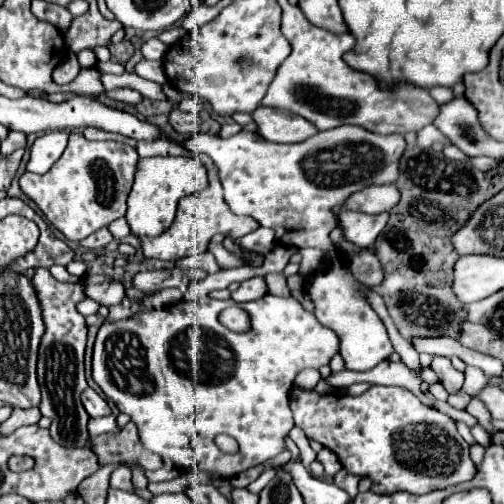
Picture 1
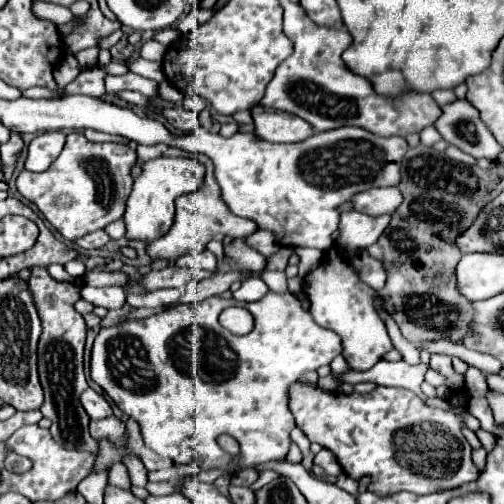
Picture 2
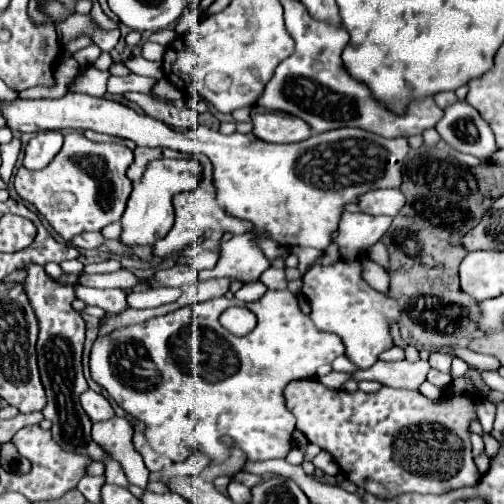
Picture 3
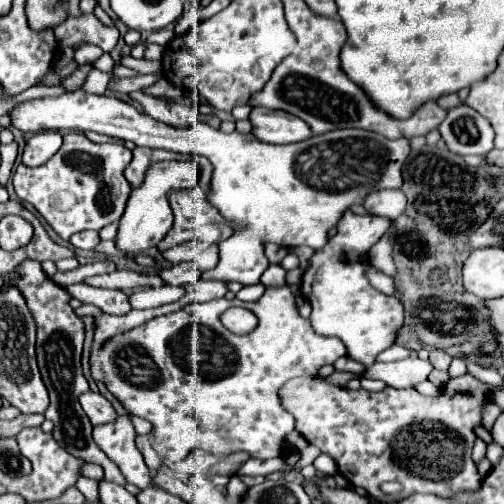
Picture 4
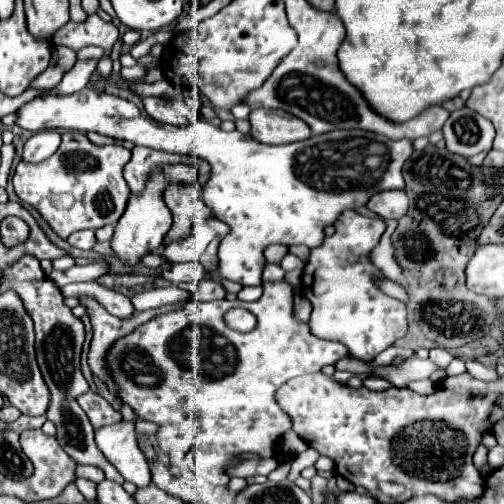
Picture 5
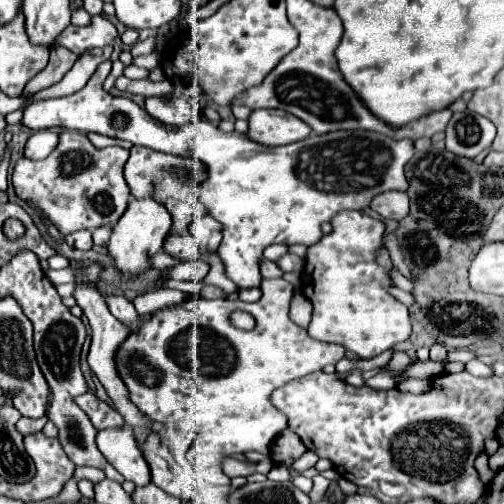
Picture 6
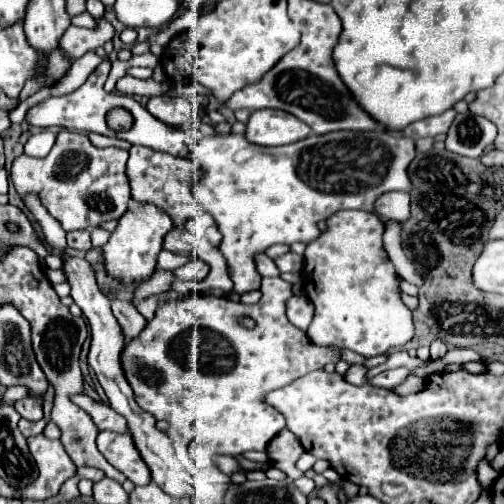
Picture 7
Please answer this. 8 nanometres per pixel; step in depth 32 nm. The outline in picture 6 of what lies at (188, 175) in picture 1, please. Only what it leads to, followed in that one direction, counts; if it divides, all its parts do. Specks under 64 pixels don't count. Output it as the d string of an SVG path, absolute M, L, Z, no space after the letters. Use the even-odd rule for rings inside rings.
M132 198L128 204L128 210L114 226L112 238L106 244L106 250L108 250L108 256L112 258L114 268L120 270L122 276L126 278L140 276L146 270L150 270L150 258L162 248L170 228L172 228L172 220L170 220L170 214L164 210L164 206L160 206L152 198L144 198L144 200Z

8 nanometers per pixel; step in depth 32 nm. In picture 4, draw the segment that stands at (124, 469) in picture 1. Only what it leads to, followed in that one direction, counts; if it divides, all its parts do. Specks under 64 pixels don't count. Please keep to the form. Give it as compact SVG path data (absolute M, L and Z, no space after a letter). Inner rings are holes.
M24 260L20 266L14 268L18 274L18 280L12 280L8 286L14 286L24 296L34 320L36 320L36 352L38 352L38 366L40 374L46 382L46 388L50 392L50 406L44 412L48 420L54 422L54 438L56 442L72 456L82 458L84 462L92 462L104 468L106 480L116 484L126 484L122 472L114 462L104 456L104 452L96 446L92 440L92 424L88 416L84 416L84 410L78 402L78 396L88 390L88 382L82 376L80 366L80 354L82 354L82 342L84 342L84 322L74 314L74 310L68 304L68 294L64 288L54 284L42 270L42 266L36 260Z

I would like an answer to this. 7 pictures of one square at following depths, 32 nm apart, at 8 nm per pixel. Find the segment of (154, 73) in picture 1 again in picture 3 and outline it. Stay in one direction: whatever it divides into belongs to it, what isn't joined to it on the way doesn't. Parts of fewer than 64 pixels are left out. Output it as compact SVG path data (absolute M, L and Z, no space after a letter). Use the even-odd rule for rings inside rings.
M128 58L128 60L124 60L124 64L126 64L134 74L152 76L152 78L156 78L156 80L162 78L160 62L150 62L150 60L146 60L146 58Z

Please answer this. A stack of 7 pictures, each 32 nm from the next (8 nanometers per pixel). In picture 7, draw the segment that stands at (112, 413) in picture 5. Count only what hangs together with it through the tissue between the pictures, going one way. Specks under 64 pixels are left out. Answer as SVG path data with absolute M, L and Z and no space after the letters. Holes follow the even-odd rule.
M86 394L72 396L72 402L78 404L80 408L84 408L92 416L94 424L98 426L98 430L110 430L110 432L118 432L118 434L126 434L128 432L126 420L118 412L114 412L110 406L98 404Z

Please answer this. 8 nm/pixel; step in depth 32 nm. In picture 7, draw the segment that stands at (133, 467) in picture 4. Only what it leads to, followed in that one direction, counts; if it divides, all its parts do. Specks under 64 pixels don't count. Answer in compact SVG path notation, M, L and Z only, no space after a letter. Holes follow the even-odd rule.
M100 432L98 434L98 450L104 454L104 458L126 474L128 480L132 480L136 486L144 486L150 482L150 470L146 462L138 456L138 450L132 442L132 436L128 434L112 434L112 432Z

